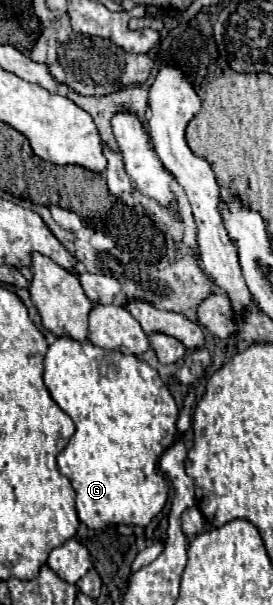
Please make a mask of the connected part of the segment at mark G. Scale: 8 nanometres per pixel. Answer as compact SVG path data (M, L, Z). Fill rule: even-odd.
M58 337L50 345L44 359L44 383L58 407L76 425L76 433L58 455L58 469L70 479L76 491L76 511L80 521L90 529L106 529L110 525L146 527L150 519L162 511L168 499L160 457L174 443L178 407L166 383L156 369L134 355L106 351L90 341L80 343L70 337Z

